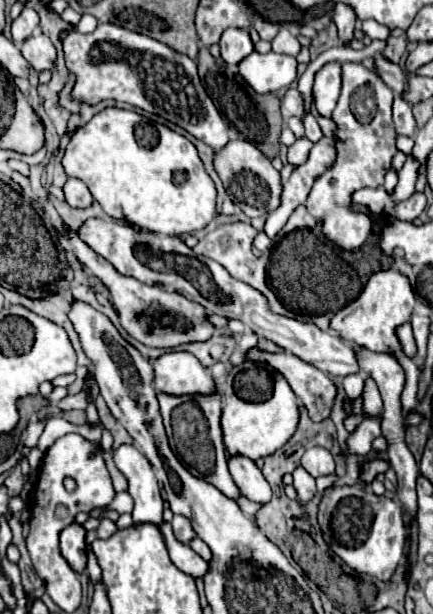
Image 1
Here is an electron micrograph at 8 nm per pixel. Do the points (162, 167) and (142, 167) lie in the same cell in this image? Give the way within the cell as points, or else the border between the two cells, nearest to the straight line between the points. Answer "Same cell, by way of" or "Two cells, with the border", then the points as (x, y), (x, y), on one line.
Same cell, by way of (152, 166)

